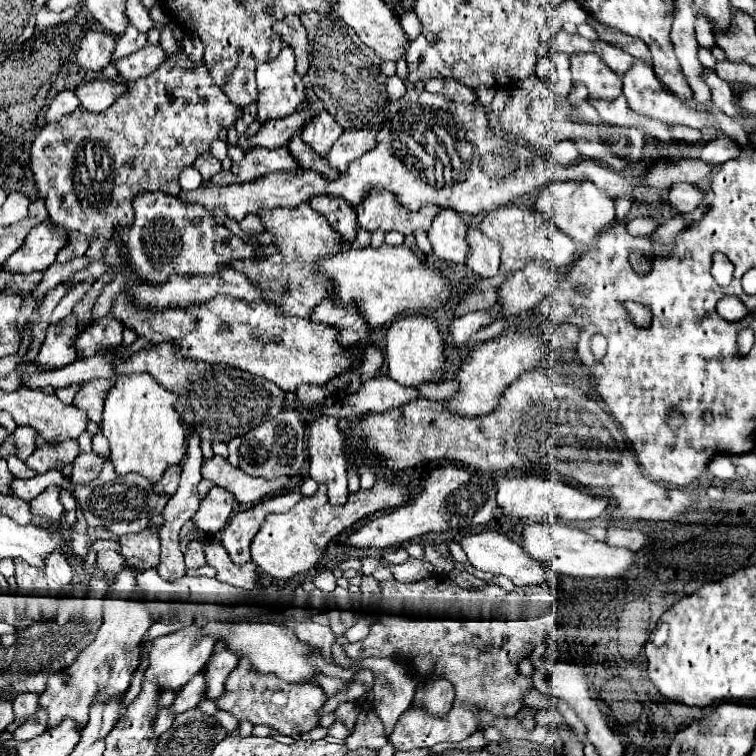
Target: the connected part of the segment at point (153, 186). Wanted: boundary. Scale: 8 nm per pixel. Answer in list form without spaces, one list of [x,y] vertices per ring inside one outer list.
[[[185,53],[171,55],[161,67],[149,77],[141,77],[133,81],[125,95],[121,95],[107,111],[89,113],[85,109],[77,109],[55,123],[49,123],[37,135],[31,149],[31,171],[35,175],[35,183],[39,193],[45,197],[45,207],[55,225],[65,229],[75,229],[89,239],[89,261],[105,261],[113,275],[123,273],[127,277],[127,285],[141,285],[147,279],[133,275],[129,263],[121,257],[121,247],[115,241],[117,227],[129,227],[133,223],[133,199],[145,191],[155,193],[163,191],[169,195],[177,195],[179,173],[183,167],[193,165],[199,155],[209,151],[213,139],[219,137],[221,127],[231,129],[239,119],[241,109],[233,105],[225,93],[213,83],[209,77],[209,69],[205,65],[195,65],[189,61]]]

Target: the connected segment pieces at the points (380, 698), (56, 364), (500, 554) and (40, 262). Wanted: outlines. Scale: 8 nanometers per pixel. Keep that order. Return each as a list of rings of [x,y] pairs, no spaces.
[[[369,657],[369,659],[357,659],[355,665],[371,669],[373,673],[385,673],[385,679],[391,685],[389,689],[385,689],[385,685],[373,685],[375,713],[383,721],[385,735],[389,739],[399,715],[407,711],[407,707],[413,701],[415,687],[417,687],[417,679],[413,677],[415,673],[395,659]]]
[[[67,315],[61,325],[49,325],[47,337],[37,355],[37,365],[41,369],[61,369],[77,359],[75,355],[77,339],[77,321],[73,315]]]
[[[483,531],[477,535],[469,535],[461,541],[461,547],[467,553],[467,557],[475,569],[487,571],[491,575],[505,575],[515,585],[541,585],[541,583],[551,581],[551,571],[545,569],[545,565],[533,561],[517,543],[513,543],[511,539],[503,537],[497,531]]]
[[[43,221],[31,229],[25,245],[5,261],[5,271],[9,273],[33,273],[45,271],[55,263],[57,253],[67,245],[67,233]]]

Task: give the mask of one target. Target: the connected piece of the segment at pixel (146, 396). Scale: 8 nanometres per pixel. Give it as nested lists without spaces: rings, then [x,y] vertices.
[[[133,373],[117,377],[113,389],[107,393],[101,433],[109,441],[111,455],[117,475],[137,473],[147,477],[151,483],[159,483],[165,469],[179,465],[185,459],[185,427],[173,409],[177,395],[157,385],[147,373]]]

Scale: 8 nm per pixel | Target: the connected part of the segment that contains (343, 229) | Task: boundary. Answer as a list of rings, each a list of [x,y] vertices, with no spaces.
[[[329,195],[311,197],[309,205],[319,213],[329,213],[329,225],[347,243],[353,243],[353,239],[357,235],[357,213],[355,213],[353,205],[349,205],[341,197],[329,197]]]

